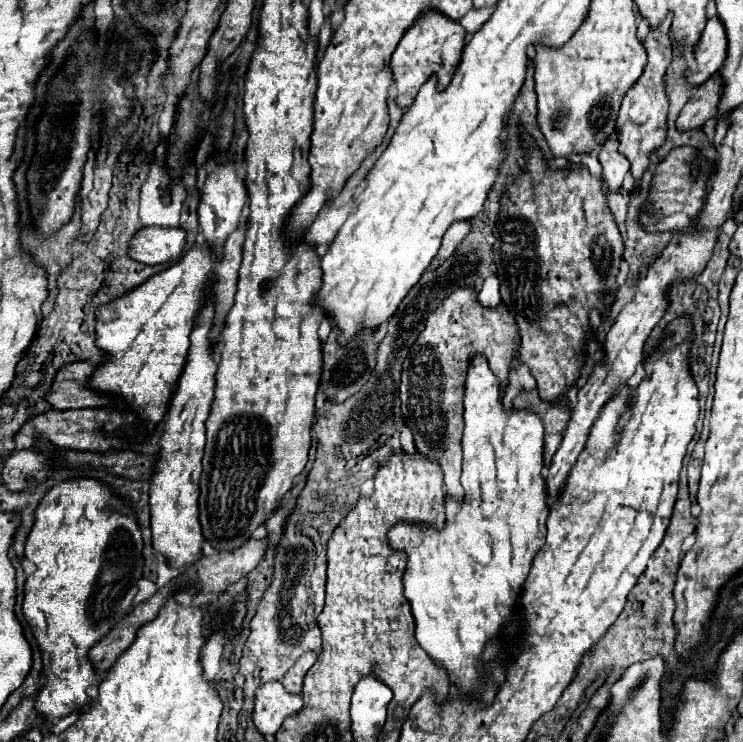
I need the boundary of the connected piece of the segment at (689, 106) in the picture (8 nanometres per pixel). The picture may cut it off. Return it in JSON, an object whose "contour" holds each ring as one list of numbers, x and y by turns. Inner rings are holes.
{"contour":[[710,77,698,89,692,91,690,101,684,105,676,119,678,129,702,127,708,119,716,117,716,103,720,103,720,77]]}

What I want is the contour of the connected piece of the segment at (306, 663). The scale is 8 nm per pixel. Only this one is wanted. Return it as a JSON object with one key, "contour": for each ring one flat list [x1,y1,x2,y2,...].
{"contour":[[304,653,304,655,296,661,296,665,288,669,288,673,284,675,284,681,282,681,282,685,284,685,284,689,286,689,288,693,300,695,300,691,302,691,302,681,304,681,308,669,316,663,316,657,318,657,316,653]]}

